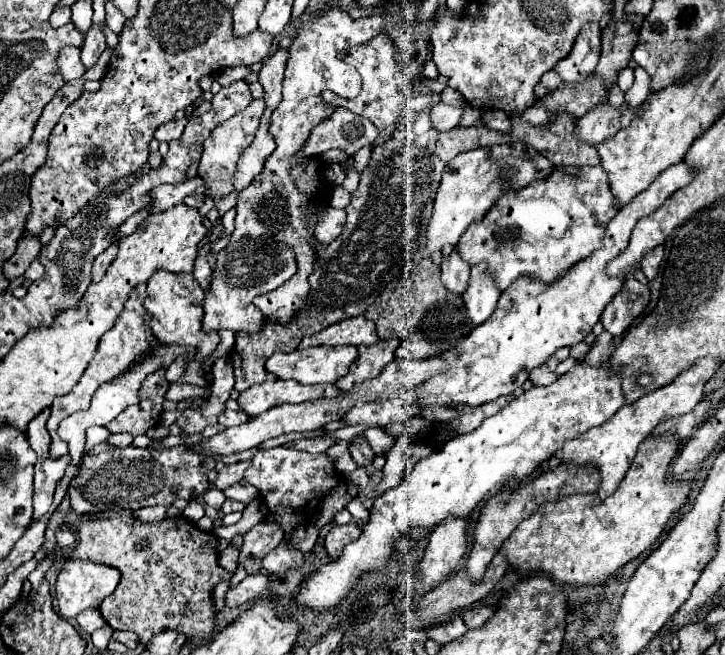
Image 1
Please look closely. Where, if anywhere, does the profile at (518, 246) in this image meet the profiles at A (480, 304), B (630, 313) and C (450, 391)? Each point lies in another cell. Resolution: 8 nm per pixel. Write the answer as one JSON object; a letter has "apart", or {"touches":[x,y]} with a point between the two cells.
{"A":{"touches":[488,272]},"B":"apart","C":{"touches":[570,267]}}

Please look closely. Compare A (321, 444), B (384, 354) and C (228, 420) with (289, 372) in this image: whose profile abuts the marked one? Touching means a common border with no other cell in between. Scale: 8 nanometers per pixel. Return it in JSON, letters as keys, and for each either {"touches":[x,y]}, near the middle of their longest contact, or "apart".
{"A":"apart","B":{"touches":[350,365]},"C":"apart"}

